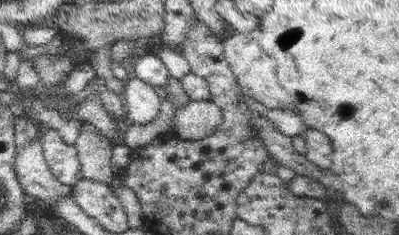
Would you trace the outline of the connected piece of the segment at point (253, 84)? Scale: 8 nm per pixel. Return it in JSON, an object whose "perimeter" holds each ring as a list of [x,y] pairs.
{"perimeter":[[[261,23],[252,32],[240,33],[236,28],[229,27],[223,42],[223,55],[231,67],[242,92],[258,100],[262,105],[271,109],[290,109],[295,111],[296,106],[290,94],[278,82],[278,64],[274,62],[260,46],[262,37]]]}

